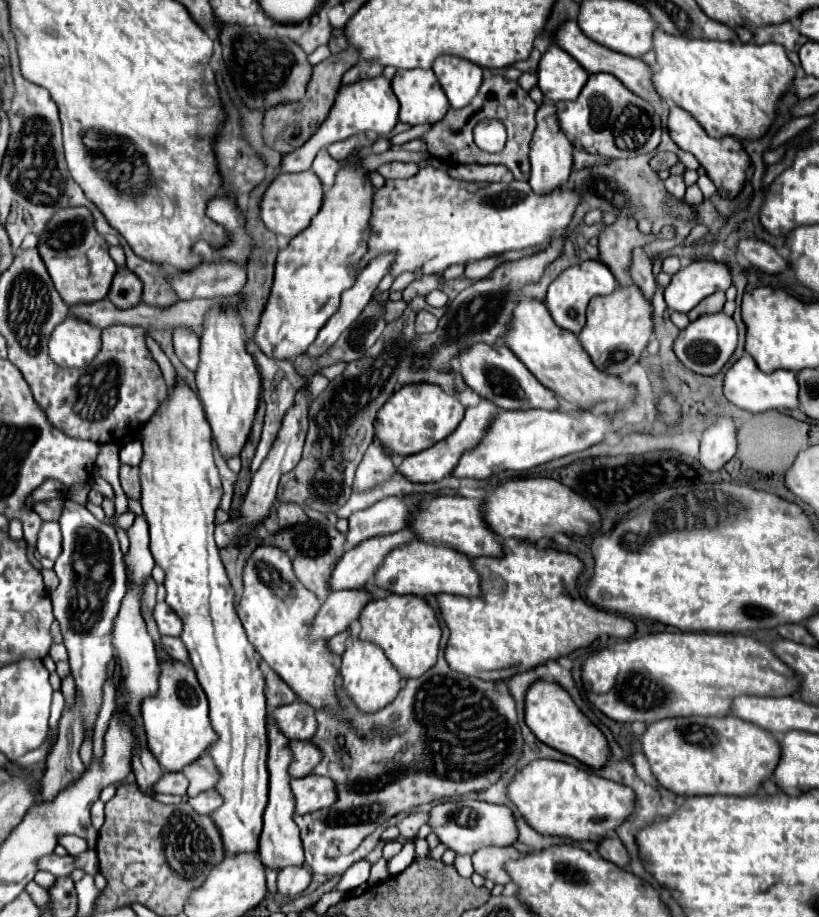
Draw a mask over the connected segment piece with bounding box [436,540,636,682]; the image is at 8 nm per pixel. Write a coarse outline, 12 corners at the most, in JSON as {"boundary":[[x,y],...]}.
{"boundary":[[504,540],[480,598],[436,596],[446,658],[500,682],[630,638],[582,600],[574,554]]}

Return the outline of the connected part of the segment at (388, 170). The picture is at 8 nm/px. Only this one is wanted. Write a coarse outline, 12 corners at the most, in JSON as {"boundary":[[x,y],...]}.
{"boundary":[[392,162],[378,168],[386,180],[410,178],[420,166],[414,162]]}

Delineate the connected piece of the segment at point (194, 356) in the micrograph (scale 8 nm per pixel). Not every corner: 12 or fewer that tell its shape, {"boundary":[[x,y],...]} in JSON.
{"boundary":[[176,330],[174,352],[188,370],[198,368],[200,340]]}

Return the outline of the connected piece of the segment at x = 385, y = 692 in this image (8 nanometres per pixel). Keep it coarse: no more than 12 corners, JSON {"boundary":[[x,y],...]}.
{"boundary":[[374,642],[342,654],[344,690],[362,712],[396,698],[402,676]]}

